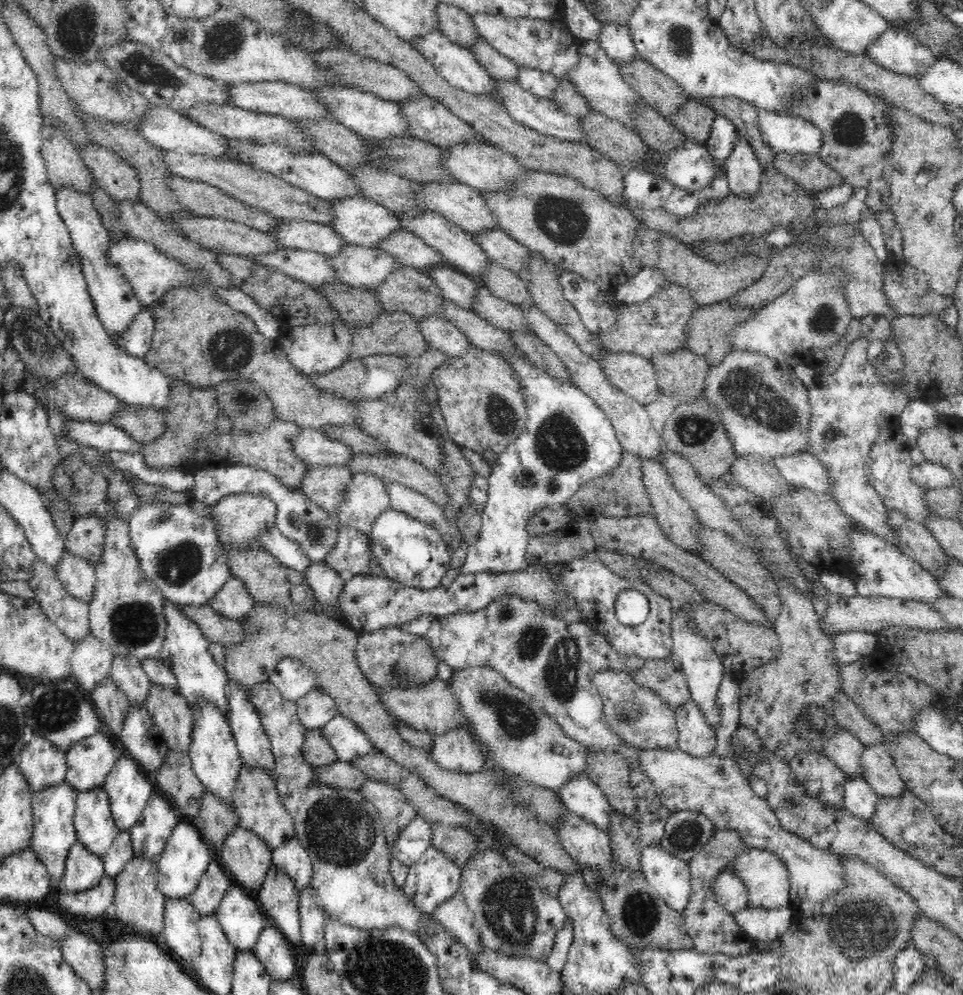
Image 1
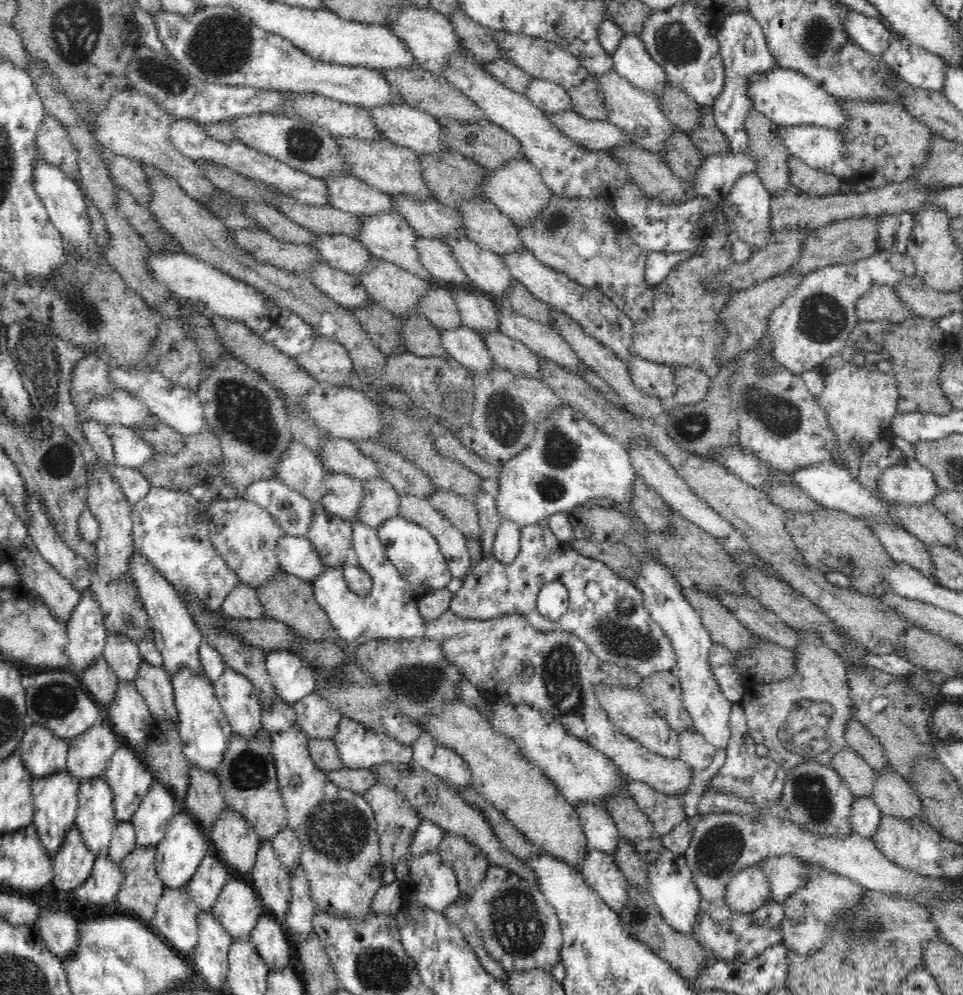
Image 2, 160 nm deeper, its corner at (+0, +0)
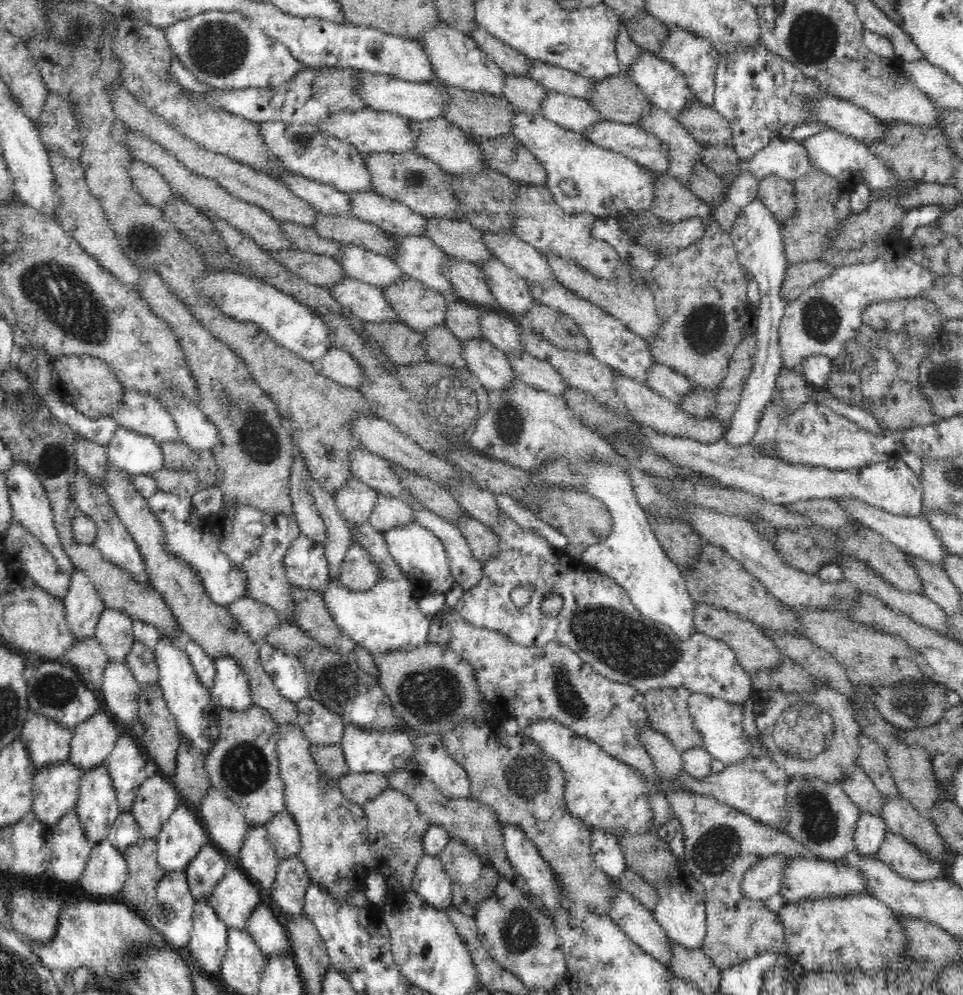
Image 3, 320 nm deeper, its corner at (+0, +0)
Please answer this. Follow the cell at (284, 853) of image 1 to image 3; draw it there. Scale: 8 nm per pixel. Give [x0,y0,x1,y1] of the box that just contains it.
[266,809,301,859]

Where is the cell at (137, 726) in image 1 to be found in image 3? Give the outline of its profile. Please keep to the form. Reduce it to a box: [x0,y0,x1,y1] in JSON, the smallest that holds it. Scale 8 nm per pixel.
[102,661,141,726]

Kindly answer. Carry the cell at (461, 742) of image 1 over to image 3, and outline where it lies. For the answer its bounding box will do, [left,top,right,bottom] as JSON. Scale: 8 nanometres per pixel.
[415,733,471,798]

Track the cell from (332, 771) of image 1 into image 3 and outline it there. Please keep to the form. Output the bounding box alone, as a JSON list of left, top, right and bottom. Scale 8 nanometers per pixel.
[337,773,390,806]

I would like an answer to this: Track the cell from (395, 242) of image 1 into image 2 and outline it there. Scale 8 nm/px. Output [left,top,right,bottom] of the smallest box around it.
[416,237,475,289]

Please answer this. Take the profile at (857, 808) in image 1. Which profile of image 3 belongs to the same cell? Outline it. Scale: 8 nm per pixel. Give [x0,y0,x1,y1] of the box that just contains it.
[854,813,887,856]

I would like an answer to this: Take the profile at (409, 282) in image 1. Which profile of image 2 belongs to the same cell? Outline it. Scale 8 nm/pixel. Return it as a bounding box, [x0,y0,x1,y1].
[416,286,463,330]

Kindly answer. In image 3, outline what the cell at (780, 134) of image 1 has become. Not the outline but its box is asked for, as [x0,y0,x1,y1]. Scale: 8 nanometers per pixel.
[802,130,900,192]

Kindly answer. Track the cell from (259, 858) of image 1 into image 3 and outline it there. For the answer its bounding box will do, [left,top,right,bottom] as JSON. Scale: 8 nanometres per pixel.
[196,786,249,858]

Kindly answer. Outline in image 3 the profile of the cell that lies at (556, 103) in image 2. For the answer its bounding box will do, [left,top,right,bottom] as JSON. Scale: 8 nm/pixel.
[542,90,602,136]

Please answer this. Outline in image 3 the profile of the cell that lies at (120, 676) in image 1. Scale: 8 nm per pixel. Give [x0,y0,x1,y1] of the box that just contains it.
[95,607,134,661]

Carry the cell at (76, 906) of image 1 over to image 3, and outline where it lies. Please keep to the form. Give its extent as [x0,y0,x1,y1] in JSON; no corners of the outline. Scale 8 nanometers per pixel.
[79,838,129,897]

